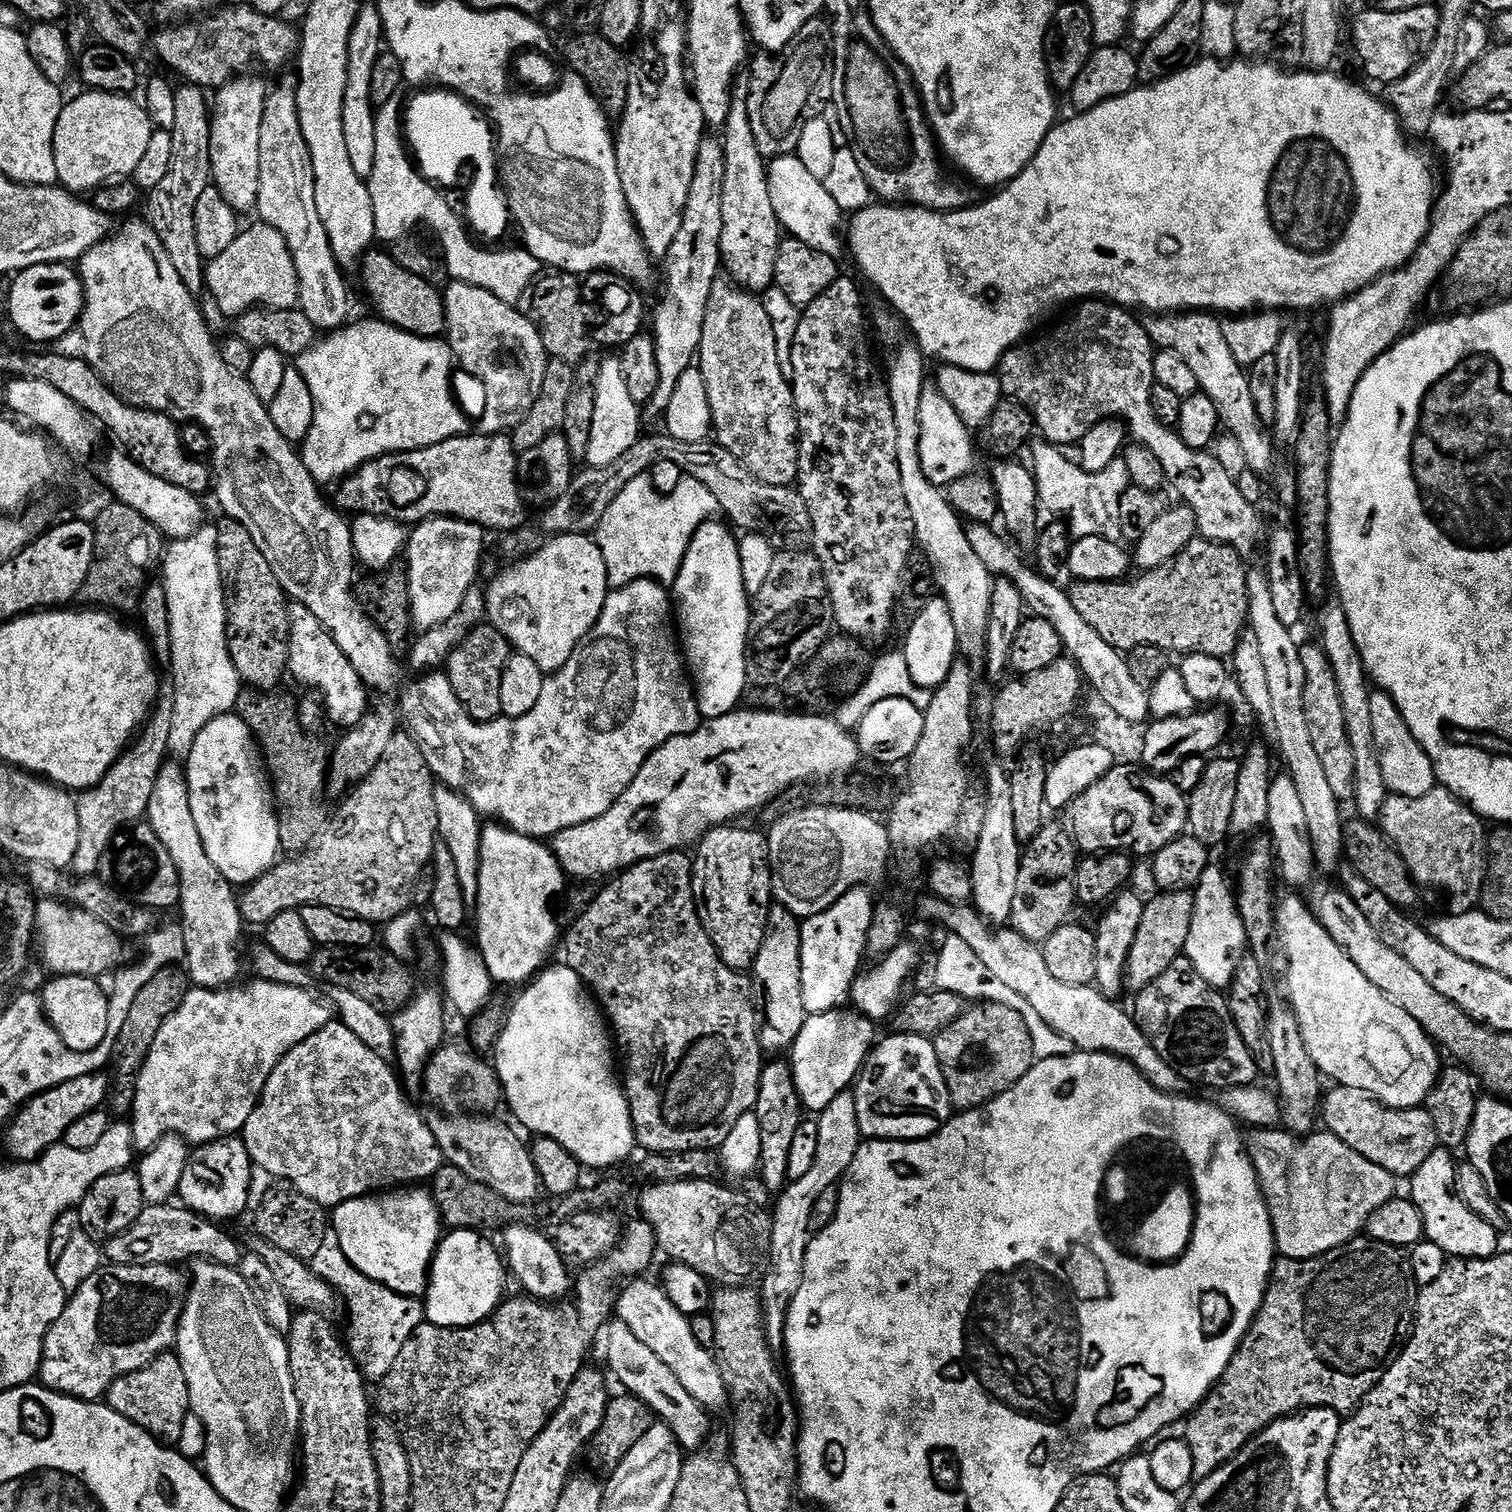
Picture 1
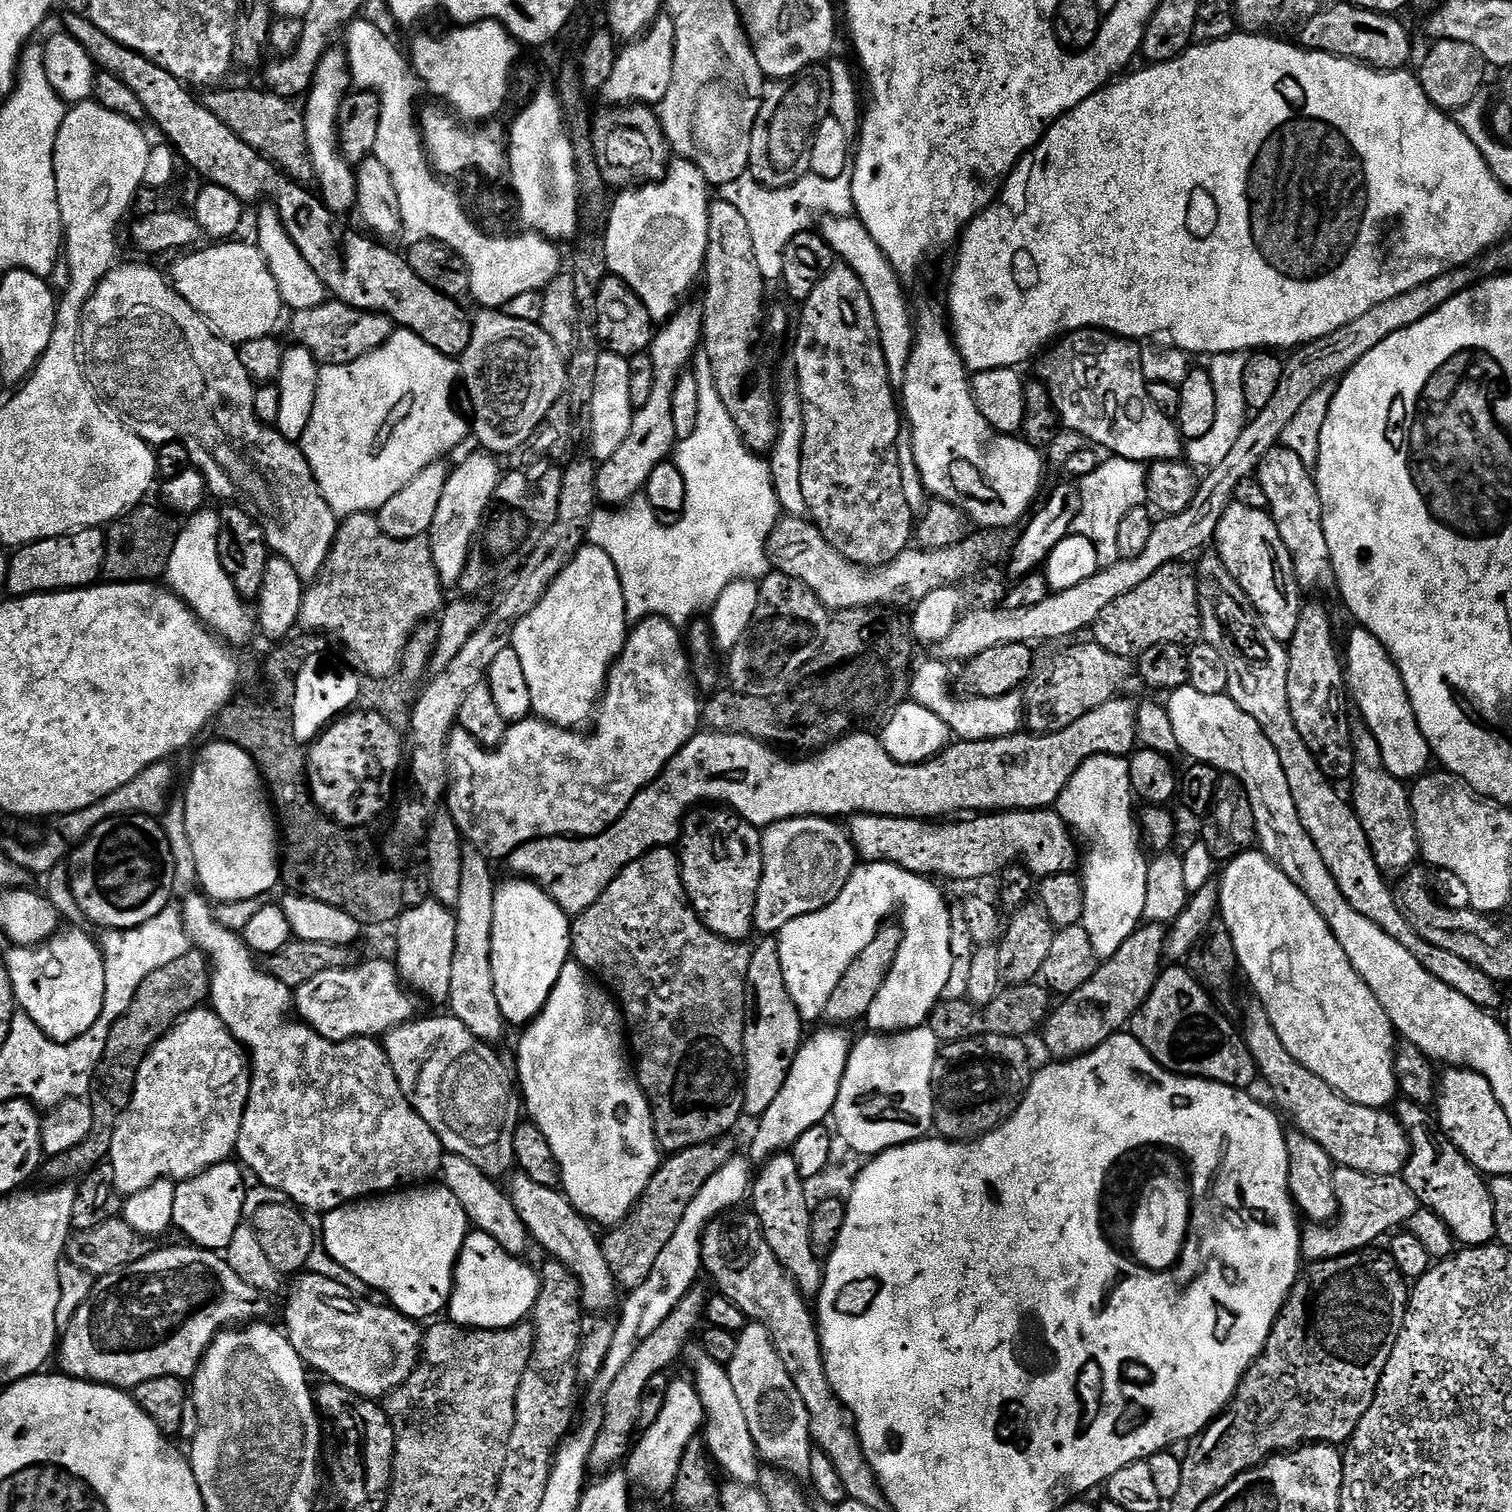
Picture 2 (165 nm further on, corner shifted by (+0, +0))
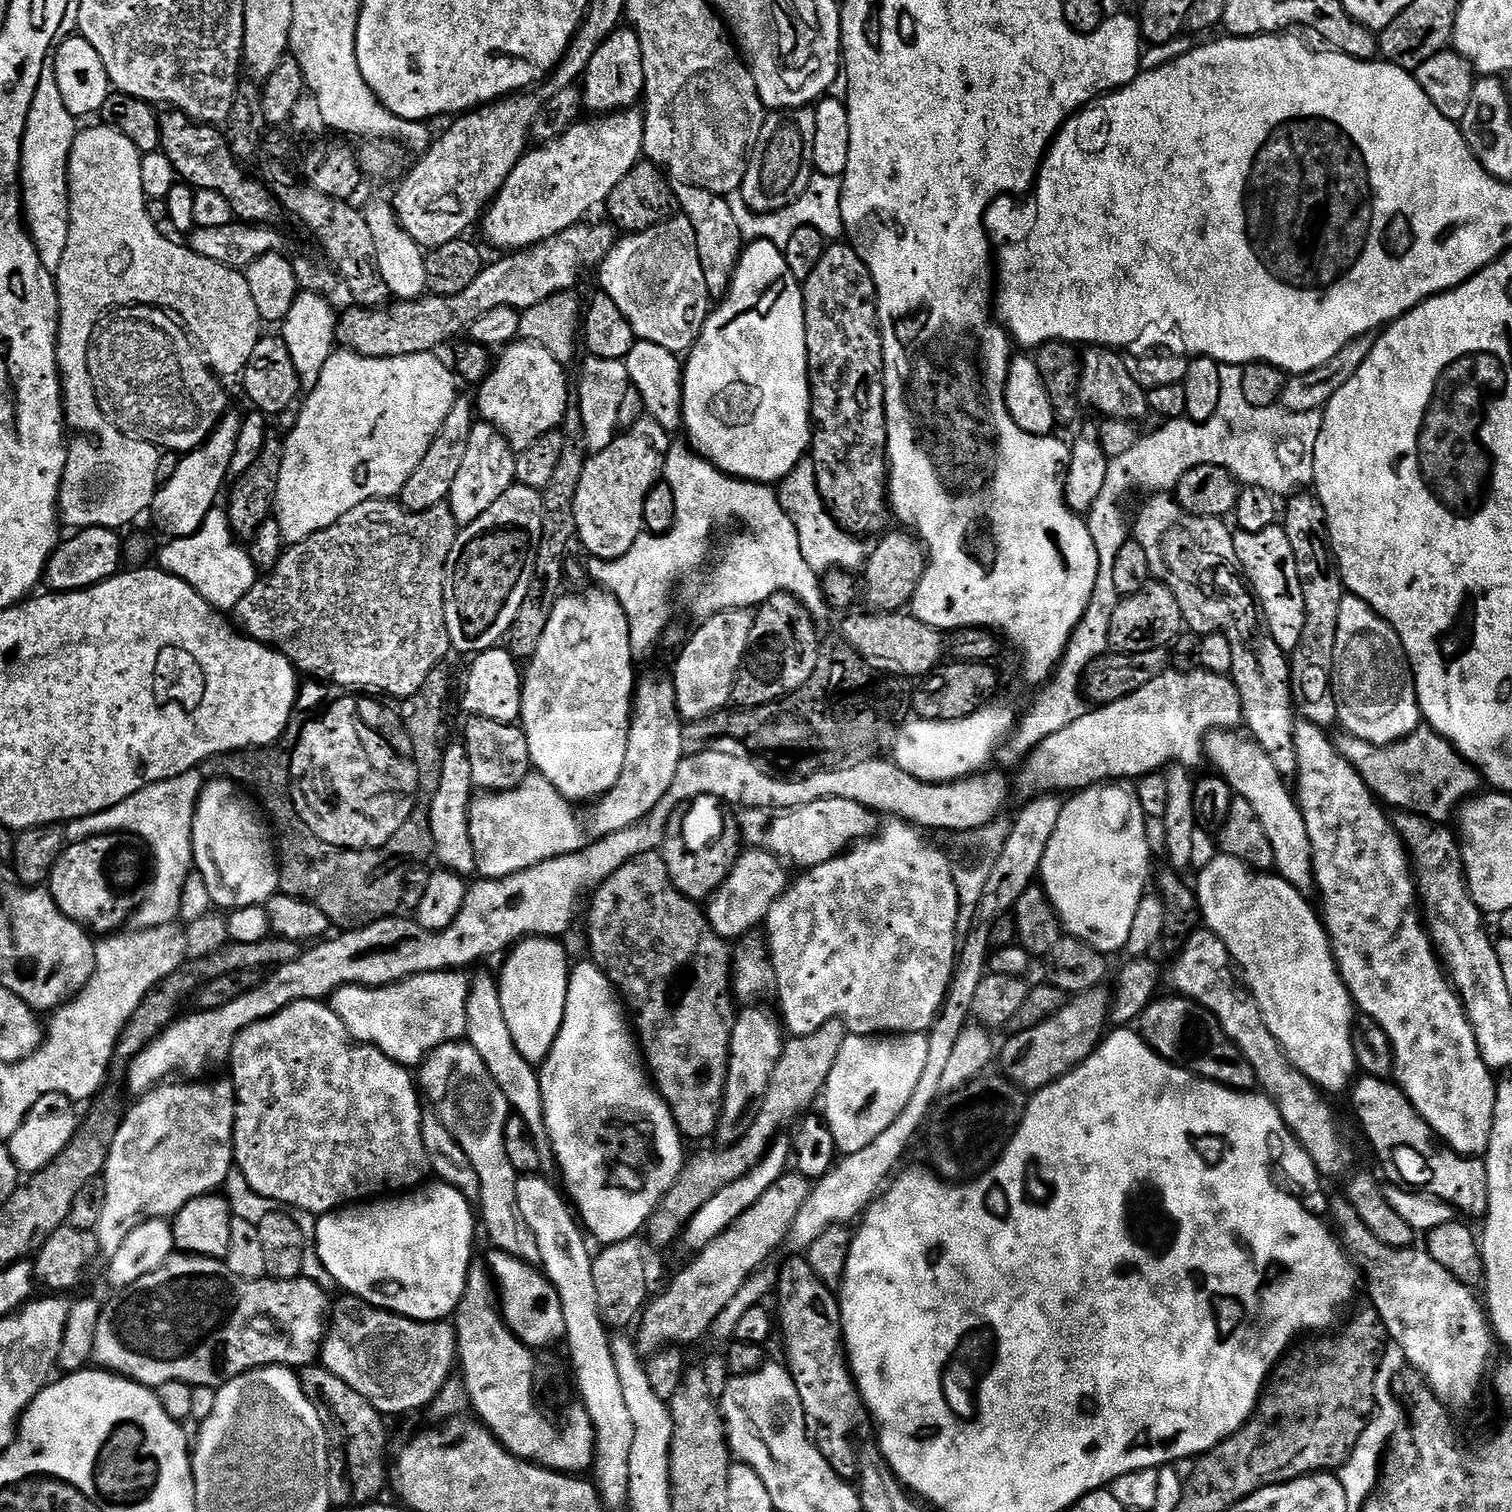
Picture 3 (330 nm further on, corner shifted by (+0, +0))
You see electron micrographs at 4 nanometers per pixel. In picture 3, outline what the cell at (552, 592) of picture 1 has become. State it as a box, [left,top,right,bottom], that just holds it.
[519,586,638,801]

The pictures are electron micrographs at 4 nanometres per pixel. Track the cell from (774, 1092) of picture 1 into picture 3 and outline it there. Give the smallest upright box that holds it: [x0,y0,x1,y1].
[774,1254,866,1482]

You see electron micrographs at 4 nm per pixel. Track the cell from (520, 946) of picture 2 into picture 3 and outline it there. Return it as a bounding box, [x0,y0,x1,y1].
[498,936,570,1066]

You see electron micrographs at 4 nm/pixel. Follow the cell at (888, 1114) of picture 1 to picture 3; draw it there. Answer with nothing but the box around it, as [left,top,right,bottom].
[822,1032,928,1153]

